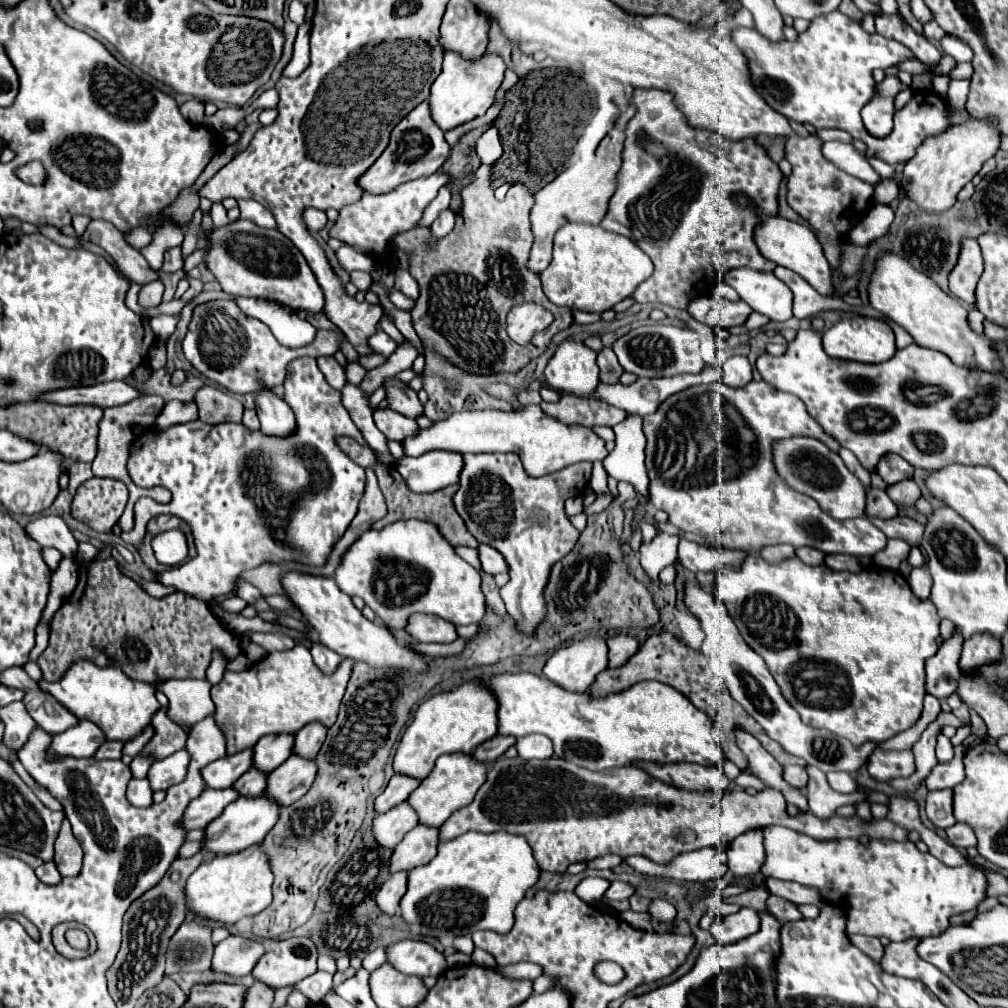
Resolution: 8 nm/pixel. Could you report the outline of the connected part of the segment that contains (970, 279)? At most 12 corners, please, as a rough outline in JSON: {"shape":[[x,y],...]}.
{"shape":[[962,238],[950,292],[972,304],[984,272],[976,238]]}

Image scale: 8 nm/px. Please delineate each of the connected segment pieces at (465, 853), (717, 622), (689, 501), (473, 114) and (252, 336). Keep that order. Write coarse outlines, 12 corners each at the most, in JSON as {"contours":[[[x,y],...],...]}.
{"contours":[[[466,832],[408,872],[420,938],[506,934],[538,880],[522,836]],[[696,582],[684,604],[732,698],[790,754],[858,770],[876,744],[802,724],[726,606]],[[768,382],[644,418],[648,492],[710,544],[874,556],[866,516],[784,486],[772,442],[840,450]],[[444,54],[430,116],[448,132],[486,114],[504,78],[498,56]],[[234,300],[194,308],[182,348],[234,394],[282,384],[292,358],[334,356],[340,332],[286,348]]]}

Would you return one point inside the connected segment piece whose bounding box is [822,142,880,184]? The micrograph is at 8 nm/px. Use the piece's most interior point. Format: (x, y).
(845, 156)

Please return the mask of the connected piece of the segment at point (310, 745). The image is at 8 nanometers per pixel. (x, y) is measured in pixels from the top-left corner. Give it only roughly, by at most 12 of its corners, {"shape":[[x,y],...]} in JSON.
{"shape":[[304,726],[294,734],[292,754],[310,760],[318,754],[326,728]]}

